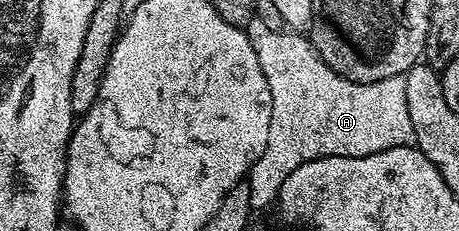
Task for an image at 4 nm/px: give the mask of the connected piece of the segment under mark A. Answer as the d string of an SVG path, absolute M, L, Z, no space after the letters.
M256 16L244 28L260 59L260 67L264 71L264 79L268 79L268 91L272 95L272 127L268 127L268 147L264 147L264 155L256 159L248 174L251 210L258 211L265 205L273 206L278 200L278 192L284 179L288 179L288 175L292 175L296 167L312 159L363 157L376 151L415 144L416 127L408 111L406 83L402 77L389 77L367 85L349 81L332 71L332 67L328 67L324 59L320 59L320 55L310 44L309 36L298 31L271 31Z

